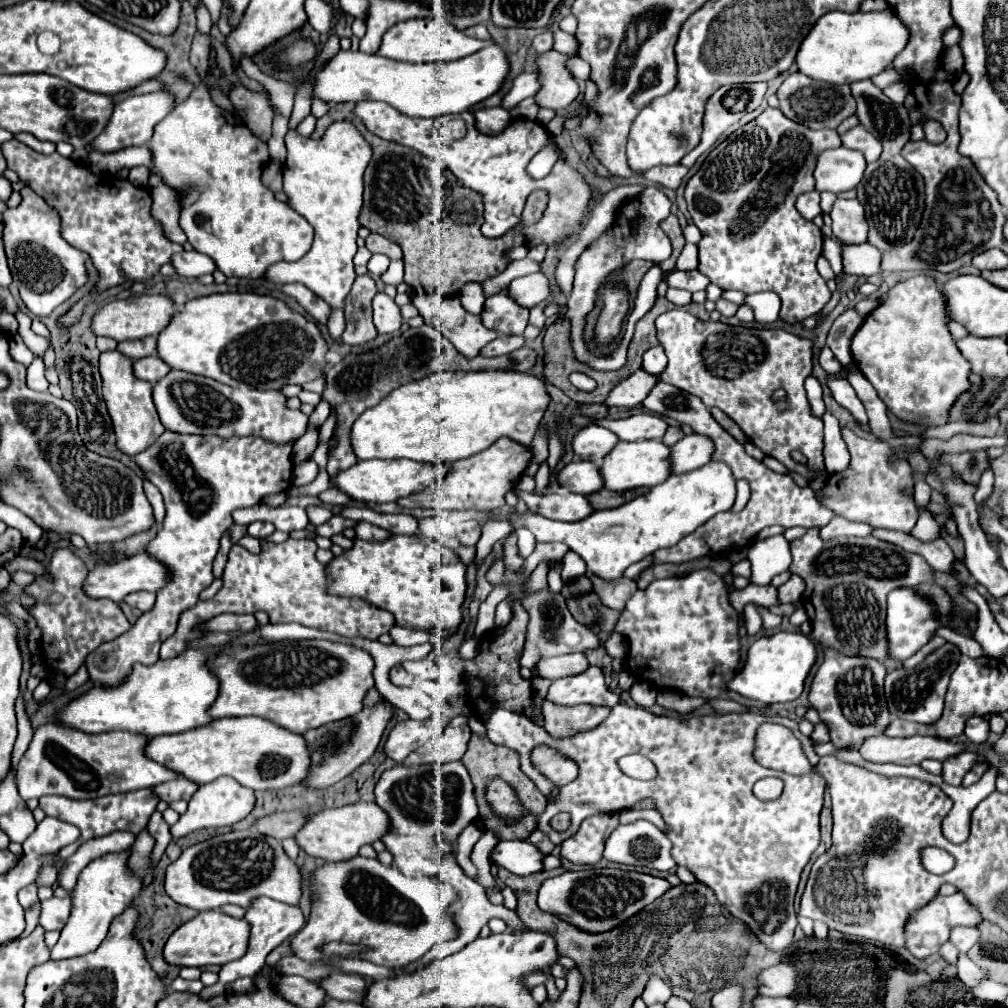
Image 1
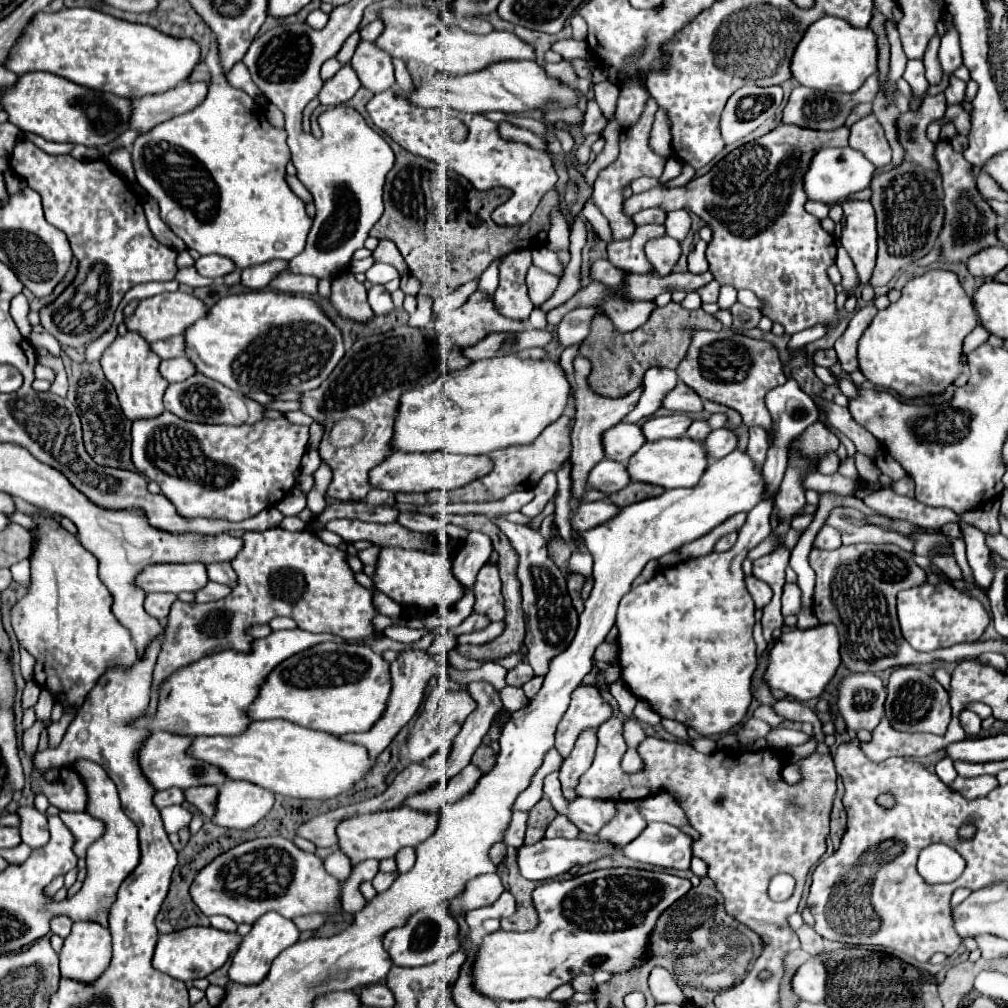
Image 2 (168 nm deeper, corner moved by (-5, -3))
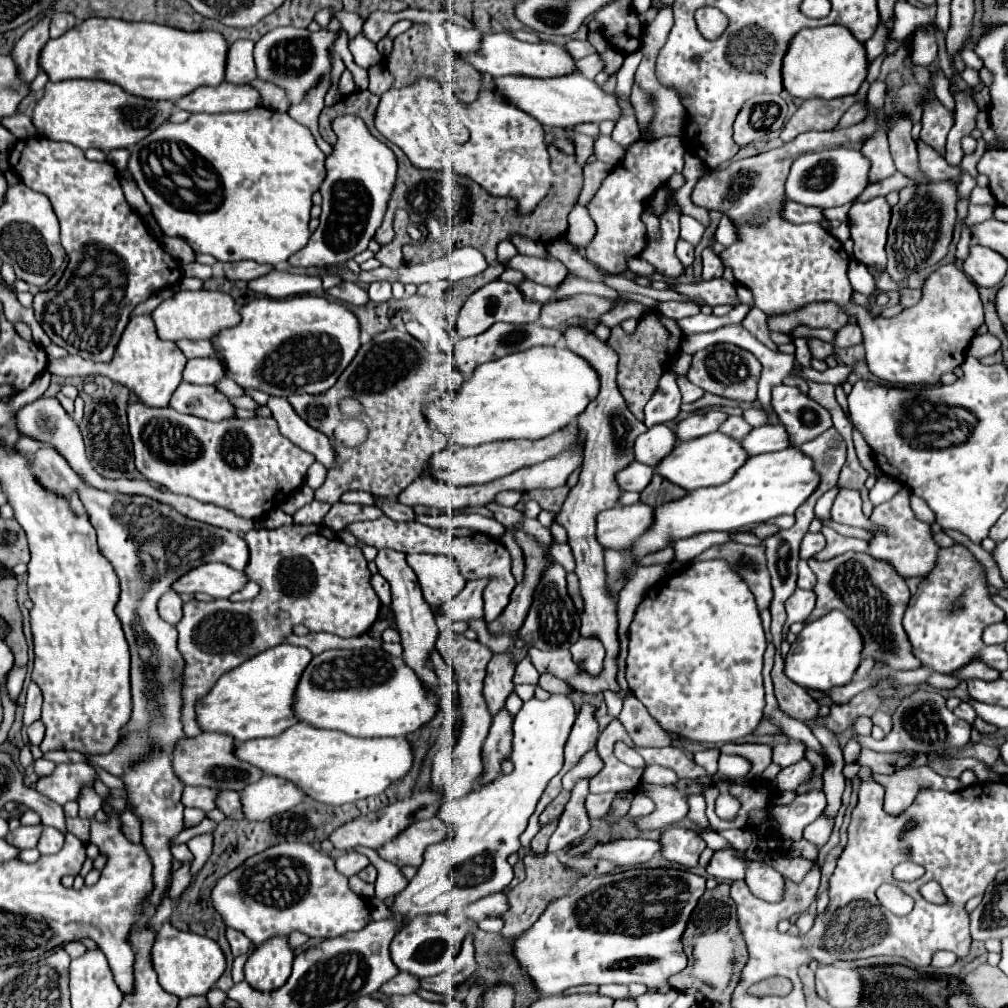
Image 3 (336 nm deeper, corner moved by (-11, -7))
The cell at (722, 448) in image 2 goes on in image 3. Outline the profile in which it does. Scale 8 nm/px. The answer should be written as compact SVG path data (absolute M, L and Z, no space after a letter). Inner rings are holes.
M781 424L753 428L741 440L741 446L743 446L743 450L747 450L749 456L763 454L763 452L775 452L775 450L785 450L789 446L787 444L787 432Z

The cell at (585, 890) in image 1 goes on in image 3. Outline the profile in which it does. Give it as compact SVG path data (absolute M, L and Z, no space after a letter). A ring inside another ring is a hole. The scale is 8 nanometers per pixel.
M629 868L625 872L617 872L617 874L605 874L605 876L597 876L597 878L591 878L583 888L575 888L571 890L567 896L561 896L553 902L549 902L547 910L539 916L539 920L529 928L525 930L523 936L515 938L513 940L513 956L515 960L519 962L523 974L531 980L533 988L543 994L543 996L549 996L549 994L561 994L563 990L571 988L571 986L581 986L581 984L629 984L629 982L641 982L649 988L655 988L657 992L669 992L671 986L667 984L667 978L681 972L685 966L687 966L687 956L683 952L683 946L681 946L681 934L687 926L687 920L689 920L689 914L693 912L693 908L697 906L697 900L699 896L705 892L705 878L703 876L697 876L697 874L691 874L687 870L675 870L675 868Z

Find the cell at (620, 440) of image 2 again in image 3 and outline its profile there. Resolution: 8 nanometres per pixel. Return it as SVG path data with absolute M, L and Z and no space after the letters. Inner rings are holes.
M657 424L635 440L635 460L647 466L657 466L659 460L673 450L675 442L677 438L673 430L669 426Z

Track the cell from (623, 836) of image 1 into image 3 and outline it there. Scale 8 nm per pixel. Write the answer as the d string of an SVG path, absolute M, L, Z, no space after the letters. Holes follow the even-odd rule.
M679 826L667 828L661 834L659 844L663 846L663 850L659 850L659 856L663 856L669 862L681 864L685 868L695 868L699 864L699 854L705 848L705 842L695 830Z

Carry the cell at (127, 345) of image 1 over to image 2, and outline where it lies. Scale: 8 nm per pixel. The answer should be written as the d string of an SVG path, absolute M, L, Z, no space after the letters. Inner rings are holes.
M171 336L167 340L159 340L153 342L153 352L159 354L161 358L177 358L177 356L185 356L185 338L183 336Z

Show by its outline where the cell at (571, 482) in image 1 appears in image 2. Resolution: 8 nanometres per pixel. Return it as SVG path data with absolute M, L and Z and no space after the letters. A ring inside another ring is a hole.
M601 460L593 472L589 474L589 484L595 490L613 494L617 490L623 490L631 482L631 476L627 472L627 466L615 460Z

